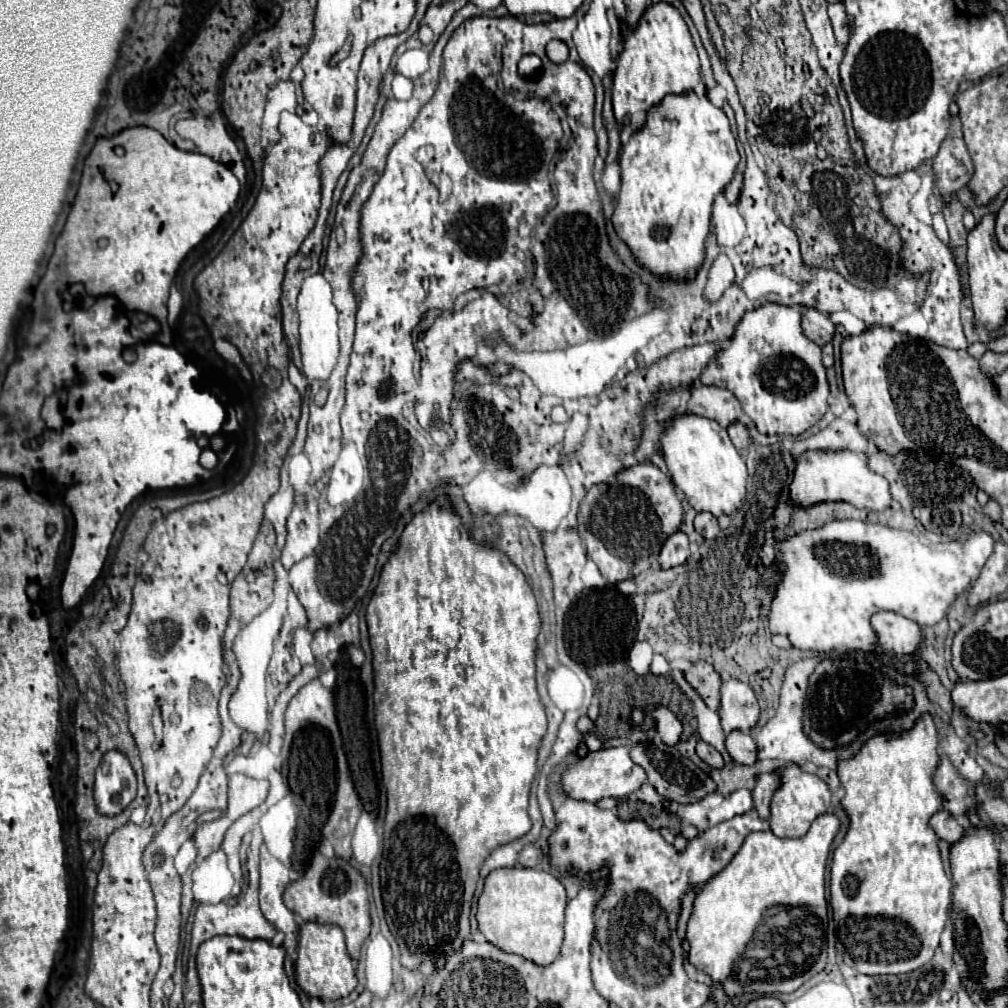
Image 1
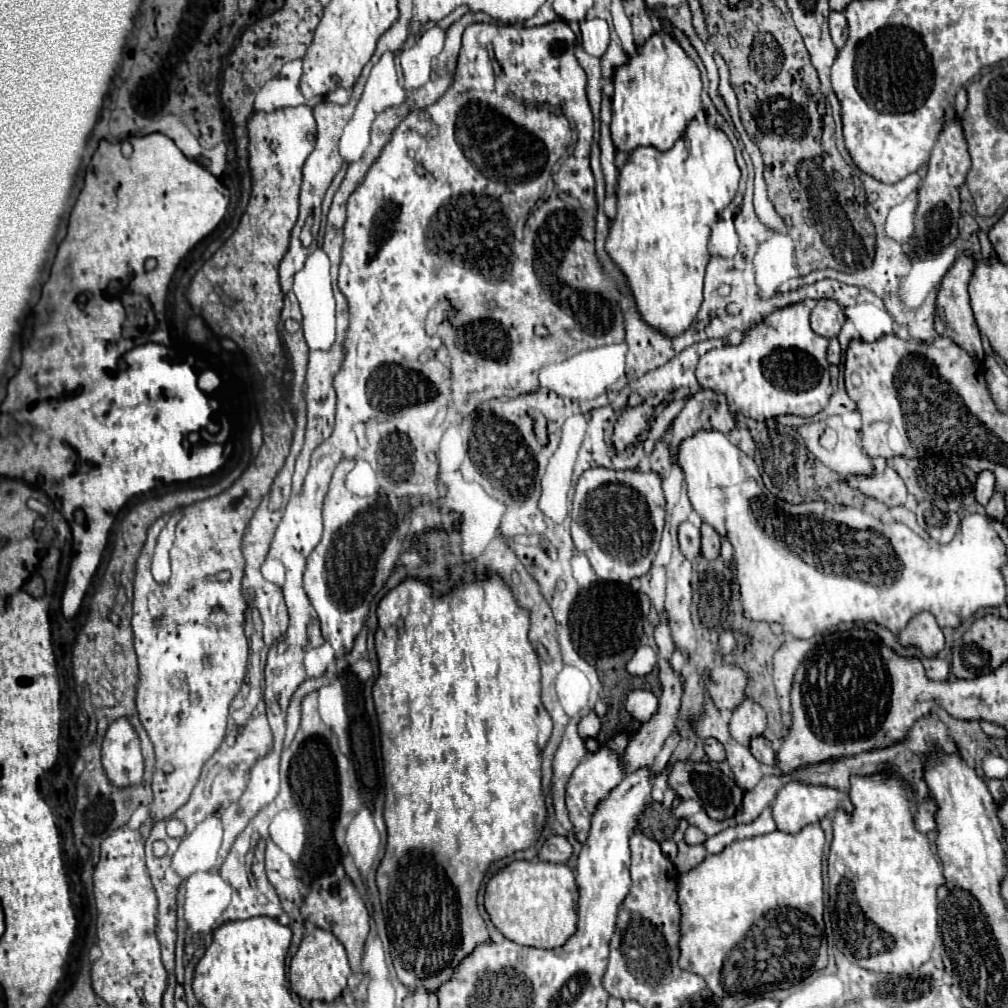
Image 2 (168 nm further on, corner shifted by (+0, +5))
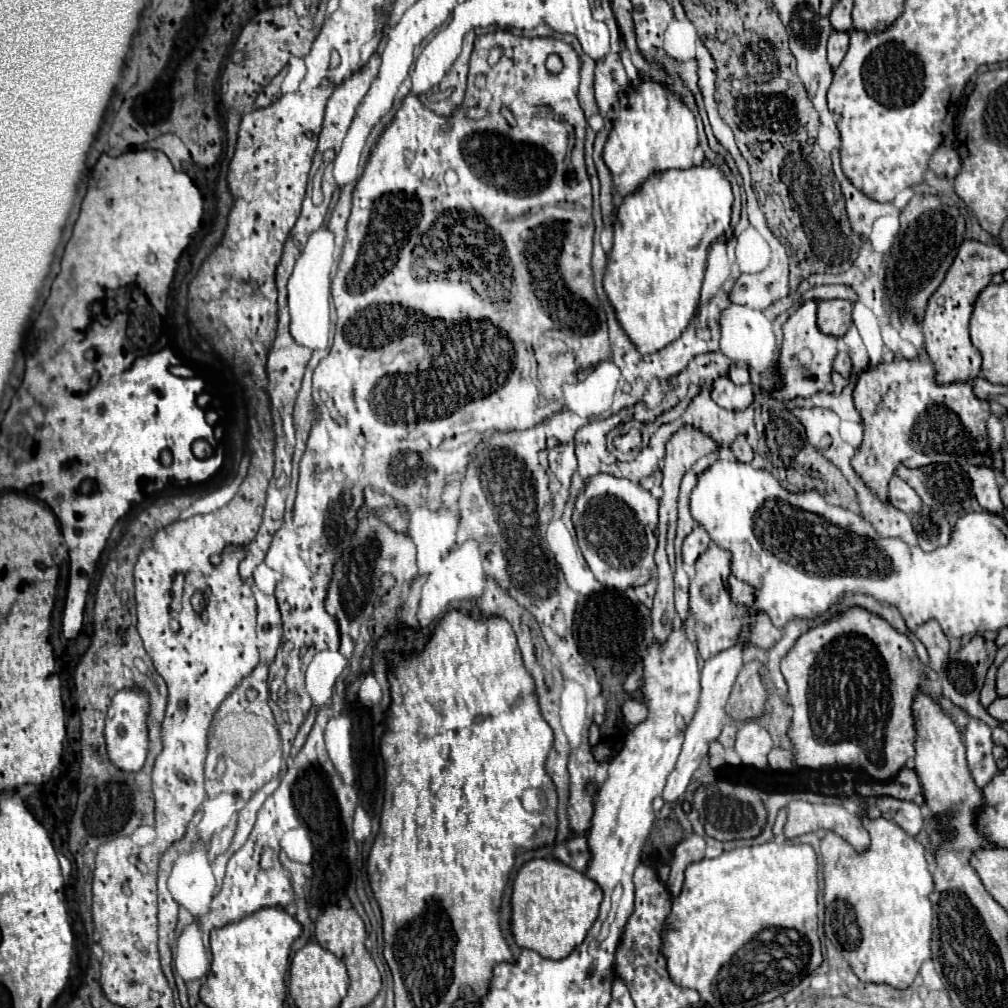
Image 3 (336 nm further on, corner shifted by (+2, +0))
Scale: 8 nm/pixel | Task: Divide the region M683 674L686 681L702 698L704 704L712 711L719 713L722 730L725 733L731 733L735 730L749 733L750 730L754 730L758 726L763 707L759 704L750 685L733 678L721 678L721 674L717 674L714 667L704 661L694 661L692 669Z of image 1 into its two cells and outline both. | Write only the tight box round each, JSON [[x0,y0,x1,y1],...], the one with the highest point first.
[[683,661,721,711],[717,678,762,733]]

